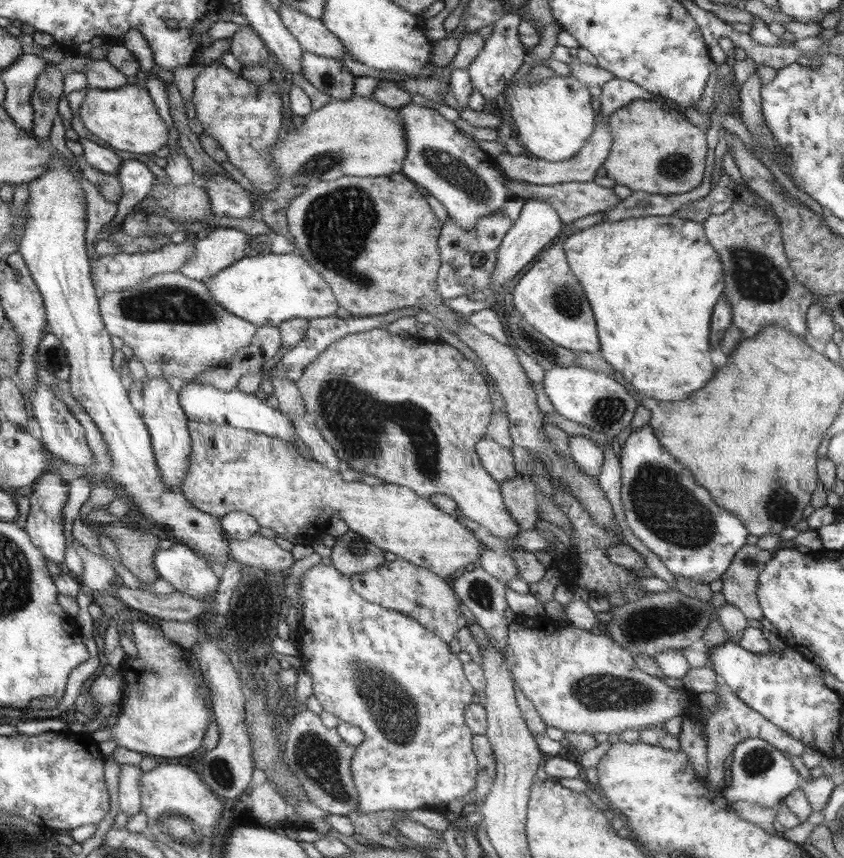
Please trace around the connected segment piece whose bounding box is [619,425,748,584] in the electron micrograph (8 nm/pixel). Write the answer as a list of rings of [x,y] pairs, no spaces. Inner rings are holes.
[[[650,425],[633,429],[621,447],[620,498],[632,534],[660,558],[671,574],[702,584],[718,580],[736,552],[746,545],[746,525],[737,515],[720,508],[666,450]]]

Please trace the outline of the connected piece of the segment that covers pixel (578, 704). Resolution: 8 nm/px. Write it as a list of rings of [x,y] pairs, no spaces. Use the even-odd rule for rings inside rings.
[[[516,617],[508,625],[505,661],[512,671],[516,687],[534,704],[546,726],[560,728],[562,732],[616,734],[624,730],[642,730],[665,724],[670,718],[683,716],[689,710],[692,695],[686,690],[670,688],[660,678],[646,674],[638,667],[633,655],[608,636],[594,636],[592,632],[573,625],[552,628],[548,620],[536,617]]]

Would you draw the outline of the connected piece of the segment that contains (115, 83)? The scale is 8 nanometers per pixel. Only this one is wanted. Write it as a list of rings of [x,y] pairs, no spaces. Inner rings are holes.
[[[92,59],[84,68],[87,88],[116,90],[128,84],[128,77],[114,68],[106,59]]]

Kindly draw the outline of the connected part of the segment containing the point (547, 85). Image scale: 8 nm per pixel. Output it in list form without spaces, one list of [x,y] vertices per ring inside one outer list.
[[[554,75],[542,84],[530,83],[529,76],[523,76],[520,80],[515,81],[514,85],[507,86],[506,102],[509,103],[511,117],[513,120],[512,131],[516,133],[522,141],[522,145],[527,154],[547,162],[563,162],[577,157],[577,154],[585,147],[593,135],[596,128],[596,112],[590,104],[590,94],[588,90],[580,84],[580,80],[572,75],[559,76]]]

